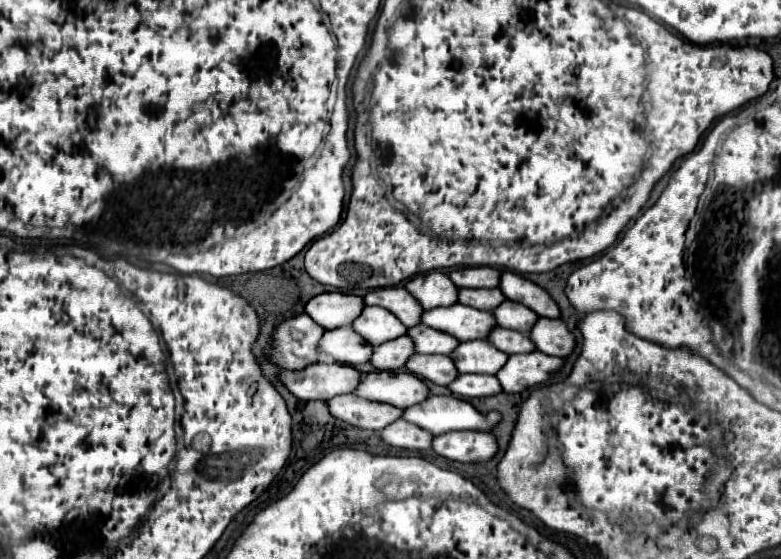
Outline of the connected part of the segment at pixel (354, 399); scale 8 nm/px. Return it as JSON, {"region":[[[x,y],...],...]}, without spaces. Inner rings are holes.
{"region":[[[354,393],[330,399],[328,407],[330,407],[330,413],[334,413],[340,421],[346,421],[360,429],[374,429],[374,431],[382,431],[384,427],[400,419],[404,413],[394,405],[368,401]]]}

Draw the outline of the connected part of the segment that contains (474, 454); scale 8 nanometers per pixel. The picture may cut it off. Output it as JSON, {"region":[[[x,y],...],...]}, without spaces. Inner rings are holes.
{"region":[[[452,431],[434,437],[434,451],[446,459],[460,463],[490,461],[498,453],[498,443],[492,433],[484,431]]]}

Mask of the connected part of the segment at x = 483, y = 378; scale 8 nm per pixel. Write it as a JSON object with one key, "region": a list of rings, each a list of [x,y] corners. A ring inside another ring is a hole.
{"region":[[[460,375],[450,383],[450,391],[460,397],[488,397],[502,393],[496,375]]]}

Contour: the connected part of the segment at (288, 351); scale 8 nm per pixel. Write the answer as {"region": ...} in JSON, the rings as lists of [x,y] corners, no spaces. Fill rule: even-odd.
{"region":[[[308,315],[288,319],[274,331],[272,355],[268,355],[282,369],[302,371],[314,363],[320,363],[318,343],[324,335],[324,327],[312,321]]]}

